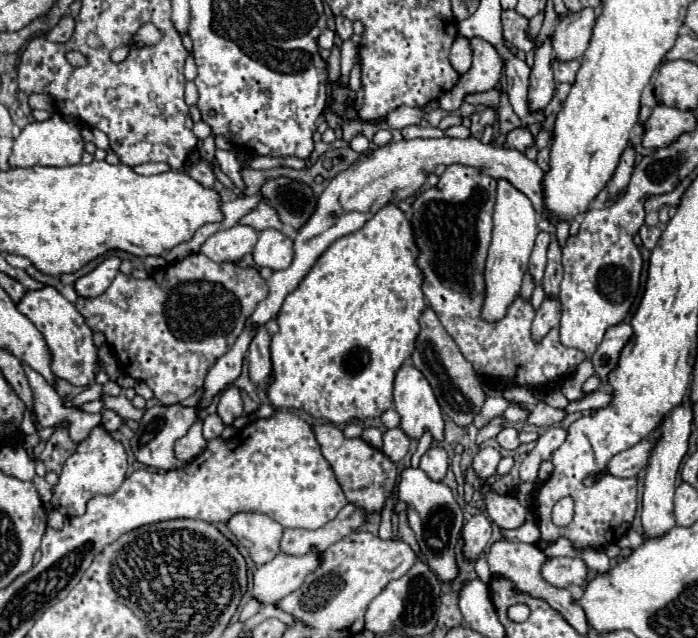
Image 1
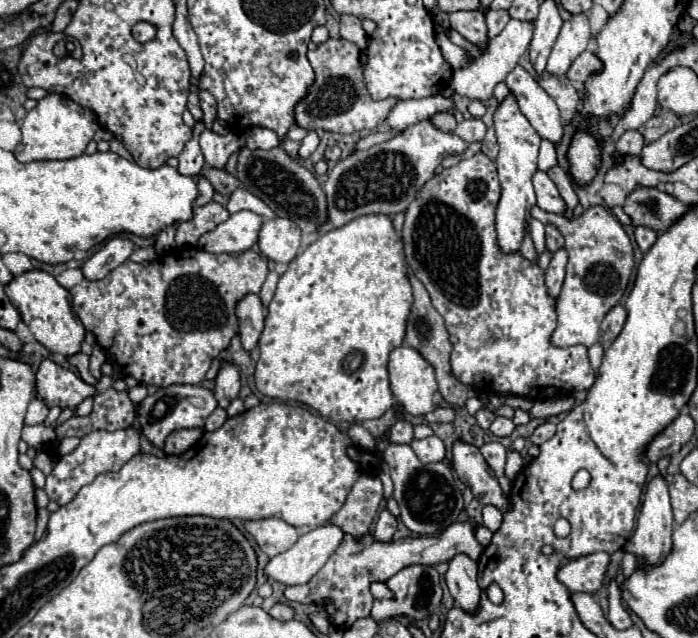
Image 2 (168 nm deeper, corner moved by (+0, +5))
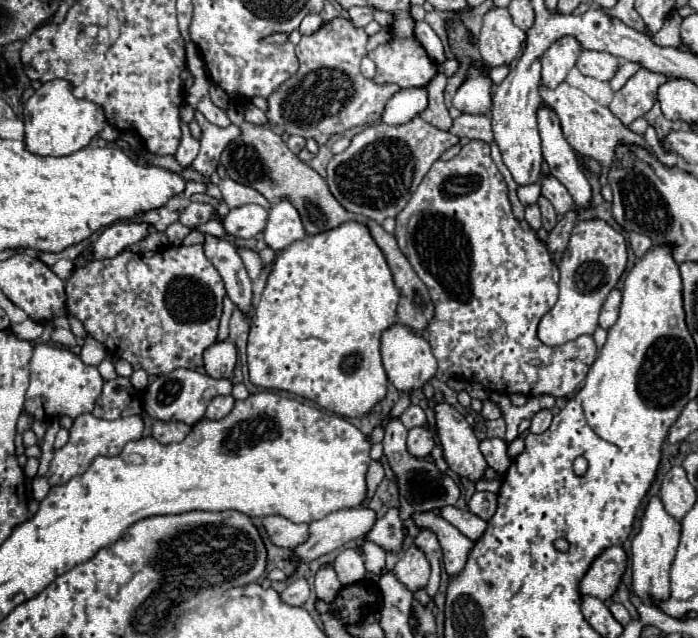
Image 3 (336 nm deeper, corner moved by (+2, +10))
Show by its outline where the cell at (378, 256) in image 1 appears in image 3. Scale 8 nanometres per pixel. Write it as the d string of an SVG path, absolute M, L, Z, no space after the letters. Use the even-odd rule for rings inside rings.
M348 221L348 223L342 223L340 227L336 229L330 229L330 231L324 231L324 233L318 233L318 235L310 235L306 239L300 239L292 245L288 245L274 261L272 265L272 271L268 275L268 281L266 281L266 287L260 295L260 301L258 301L258 307L254 309L254 317L252 317L252 327L250 327L250 333L248 333L248 349L246 349L246 355L248 355L248 373L250 373L250 381L256 385L256 387L262 387L262 389L282 389L282 391L290 391L290 393L296 393L304 399L310 399L314 403L318 403L320 407L336 413L336 415L346 415L346 417L362 417L364 413L368 413L378 401L384 399L386 395L386 389L388 389L388 377L384 373L384 367L382 367L382 359L380 359L380 335L384 329L388 329L390 325L396 323L396 305L398 305L398 299L400 299L400 293L392 281L392 273L386 265L386 259L380 251L380 247L374 243L374 239L370 237L368 229L356 221Z

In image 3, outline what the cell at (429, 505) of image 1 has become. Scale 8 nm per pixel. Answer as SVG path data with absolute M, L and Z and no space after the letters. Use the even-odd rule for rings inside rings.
M390 417L384 425L386 429L386 437L382 441L384 445L384 455L388 457L388 463L398 479L398 487L400 487L400 517L408 519L412 513L416 511L438 511L446 505L454 505L460 497L460 489L458 485L444 473L438 471L438 467L426 459L416 459L414 455L408 453L406 449L406 435L408 429L402 425L402 421L398 417Z

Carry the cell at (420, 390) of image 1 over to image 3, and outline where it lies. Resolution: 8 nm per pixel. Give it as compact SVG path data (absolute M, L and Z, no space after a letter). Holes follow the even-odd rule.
M394 323L388 329L384 329L380 337L380 351L382 351L382 363L386 369L386 375L390 383L400 391L416 391L422 389L426 381L430 381L436 373L436 357L432 355L430 343L424 335L414 333L410 327Z

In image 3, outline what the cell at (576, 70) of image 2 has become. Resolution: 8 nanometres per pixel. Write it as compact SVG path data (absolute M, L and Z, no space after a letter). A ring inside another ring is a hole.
M582 51L576 67L588 77L594 77L598 81L610 81L618 71L618 59L610 53Z

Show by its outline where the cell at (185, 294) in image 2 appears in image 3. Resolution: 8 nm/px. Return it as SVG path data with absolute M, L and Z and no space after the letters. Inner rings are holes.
M170 245L148 259L146 255L126 249L112 259L92 259L66 279L68 313L78 317L88 335L104 343L110 355L128 361L134 369L144 369L148 375L170 373L178 367L202 367L202 353L216 341L218 335L224 295L224 281L206 259L202 245Z

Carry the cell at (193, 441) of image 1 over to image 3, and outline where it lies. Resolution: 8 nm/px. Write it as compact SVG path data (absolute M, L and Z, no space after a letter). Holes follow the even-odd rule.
M154 421L152 437L160 443L178 443L188 435L190 427L182 421Z

